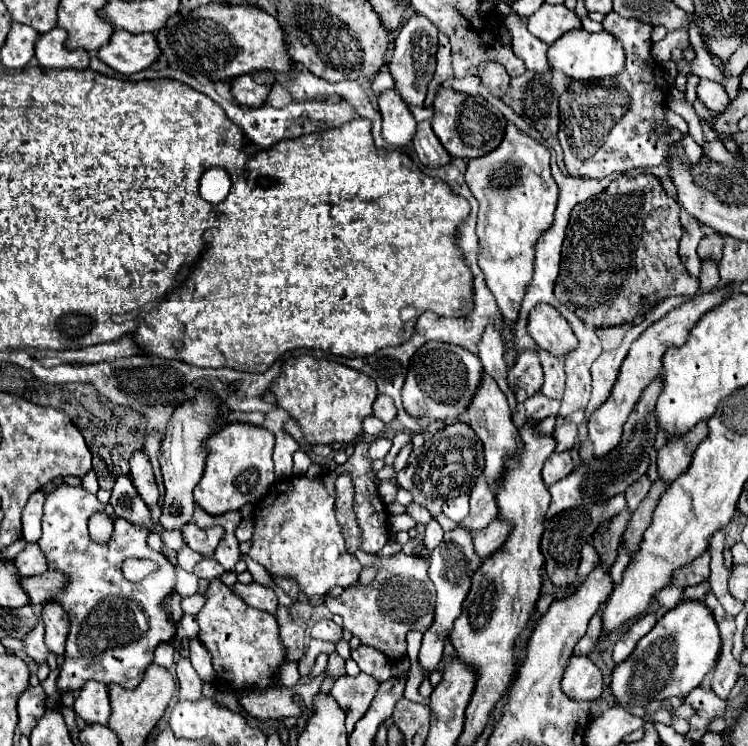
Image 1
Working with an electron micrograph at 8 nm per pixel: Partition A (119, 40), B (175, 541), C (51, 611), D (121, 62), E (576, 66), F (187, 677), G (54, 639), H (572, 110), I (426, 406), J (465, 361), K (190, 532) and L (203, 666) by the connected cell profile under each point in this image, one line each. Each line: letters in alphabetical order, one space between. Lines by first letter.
A D
B
C G
E
F
H
I J
K
L

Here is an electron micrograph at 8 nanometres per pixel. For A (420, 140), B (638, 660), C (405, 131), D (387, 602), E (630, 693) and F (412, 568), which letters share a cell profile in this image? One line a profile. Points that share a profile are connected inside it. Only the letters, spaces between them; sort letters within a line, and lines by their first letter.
A
B E
C
D F

